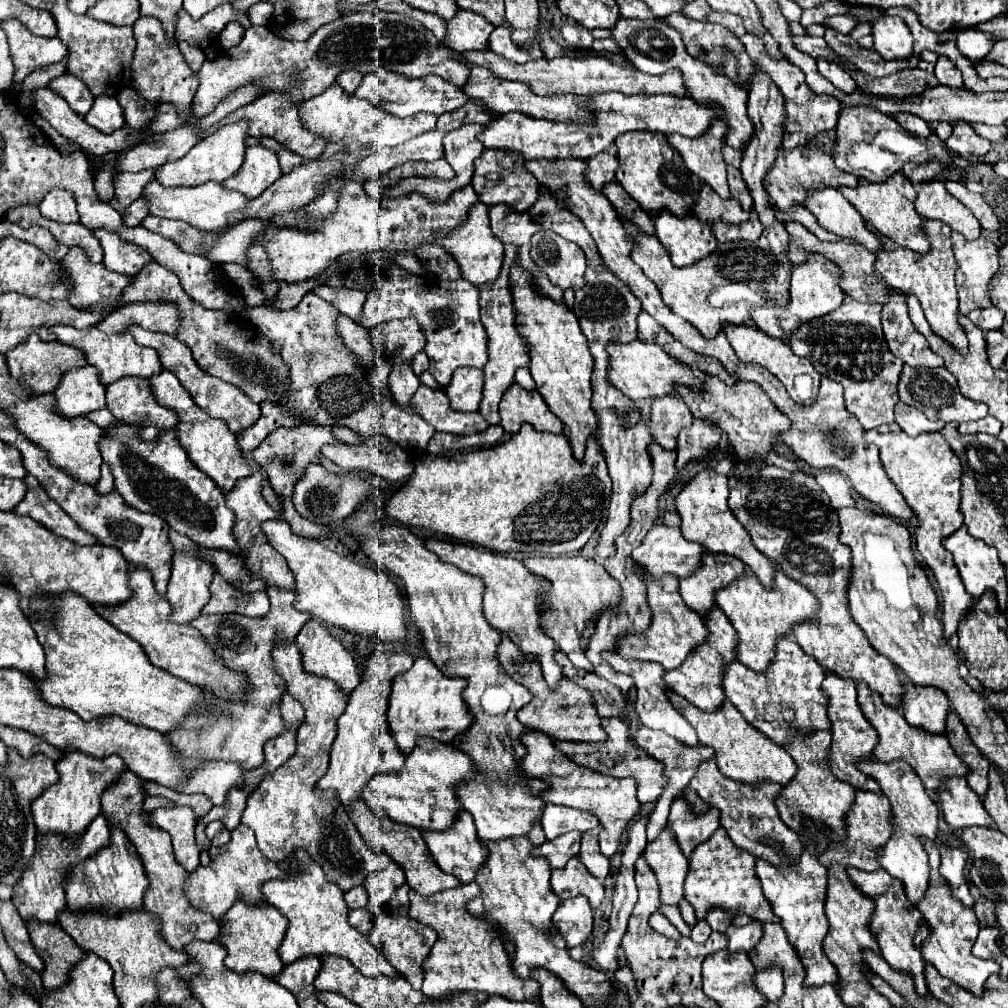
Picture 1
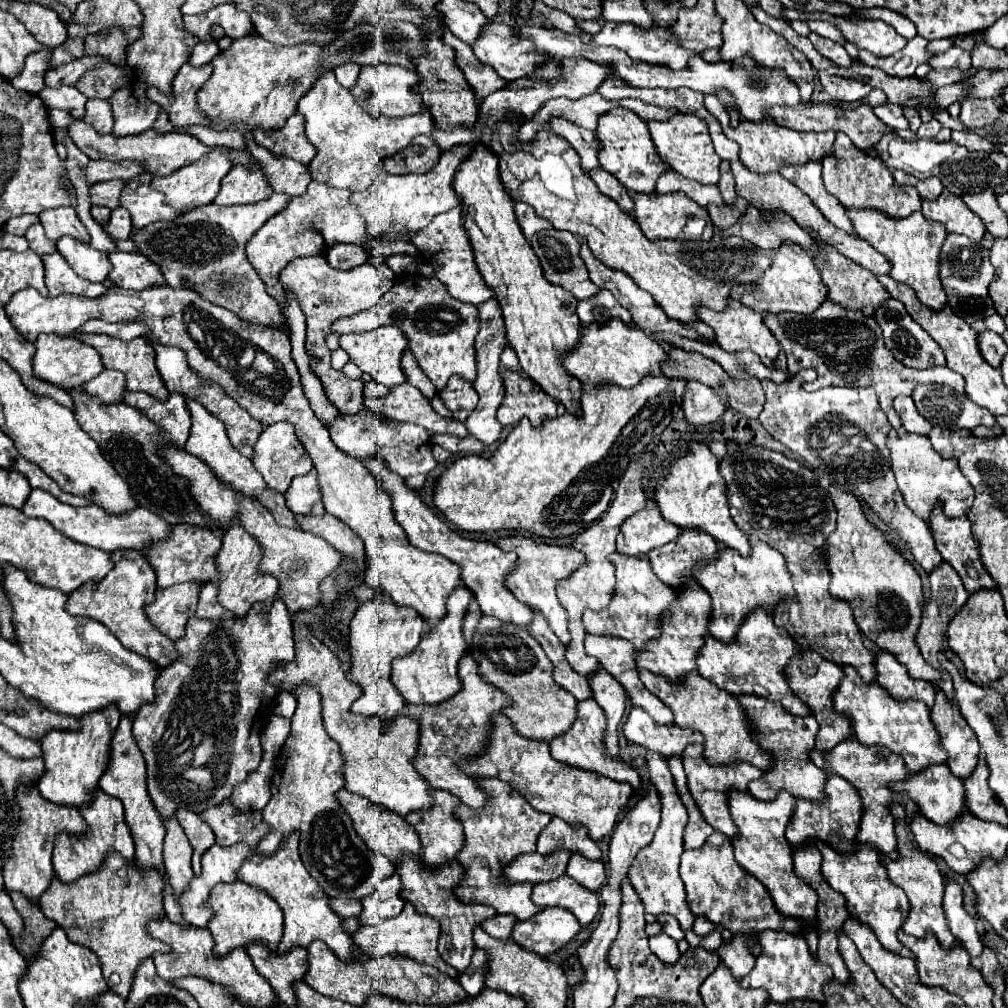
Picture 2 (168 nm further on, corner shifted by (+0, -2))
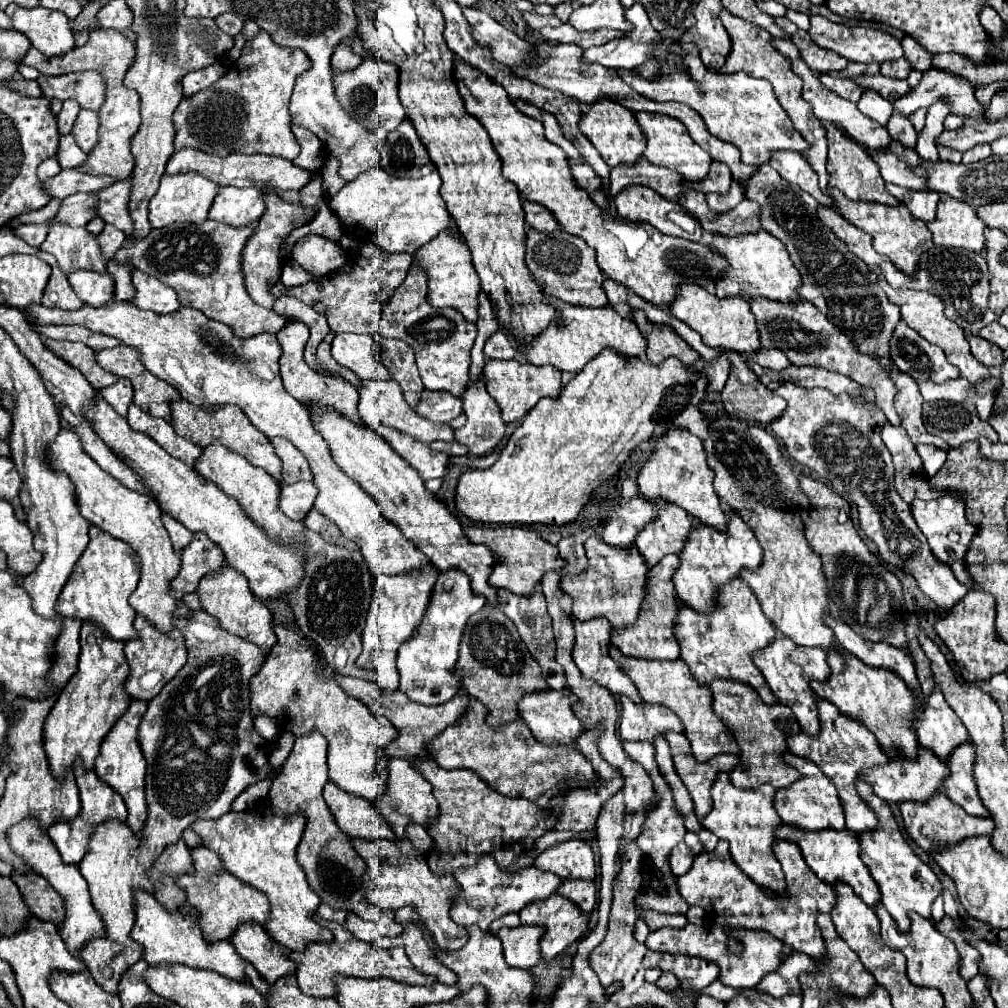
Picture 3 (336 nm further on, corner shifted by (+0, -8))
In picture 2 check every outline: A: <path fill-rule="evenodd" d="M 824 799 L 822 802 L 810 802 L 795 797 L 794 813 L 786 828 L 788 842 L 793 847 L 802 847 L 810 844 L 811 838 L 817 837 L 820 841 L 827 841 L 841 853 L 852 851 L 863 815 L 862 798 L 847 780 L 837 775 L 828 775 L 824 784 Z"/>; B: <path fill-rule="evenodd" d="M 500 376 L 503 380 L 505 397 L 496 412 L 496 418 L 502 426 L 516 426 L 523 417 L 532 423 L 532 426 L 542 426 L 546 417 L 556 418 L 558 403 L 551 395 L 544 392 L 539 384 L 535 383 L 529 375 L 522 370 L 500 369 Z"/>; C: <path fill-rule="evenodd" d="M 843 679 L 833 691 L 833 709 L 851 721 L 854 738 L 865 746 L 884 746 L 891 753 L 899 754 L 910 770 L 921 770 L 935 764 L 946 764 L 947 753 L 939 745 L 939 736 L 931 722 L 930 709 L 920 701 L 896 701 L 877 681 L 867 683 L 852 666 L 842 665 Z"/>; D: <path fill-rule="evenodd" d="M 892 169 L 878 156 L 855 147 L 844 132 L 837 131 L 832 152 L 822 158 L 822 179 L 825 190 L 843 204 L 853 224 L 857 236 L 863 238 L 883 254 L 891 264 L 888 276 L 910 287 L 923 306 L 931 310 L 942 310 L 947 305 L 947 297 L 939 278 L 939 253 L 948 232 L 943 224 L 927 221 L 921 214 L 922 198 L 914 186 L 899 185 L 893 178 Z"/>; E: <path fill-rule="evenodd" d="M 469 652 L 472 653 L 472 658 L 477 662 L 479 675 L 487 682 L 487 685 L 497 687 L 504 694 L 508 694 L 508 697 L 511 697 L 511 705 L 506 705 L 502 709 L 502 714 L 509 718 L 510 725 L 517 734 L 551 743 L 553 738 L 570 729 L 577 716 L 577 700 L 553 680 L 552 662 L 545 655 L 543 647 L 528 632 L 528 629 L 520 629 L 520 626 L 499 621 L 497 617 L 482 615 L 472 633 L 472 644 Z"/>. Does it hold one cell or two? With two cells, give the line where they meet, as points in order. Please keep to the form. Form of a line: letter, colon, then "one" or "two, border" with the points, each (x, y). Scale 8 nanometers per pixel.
A: one
B: one
C: one
D: two, border (846, 209), (874, 208), (895, 217), (903, 217), (916, 210), (919, 211)
E: one

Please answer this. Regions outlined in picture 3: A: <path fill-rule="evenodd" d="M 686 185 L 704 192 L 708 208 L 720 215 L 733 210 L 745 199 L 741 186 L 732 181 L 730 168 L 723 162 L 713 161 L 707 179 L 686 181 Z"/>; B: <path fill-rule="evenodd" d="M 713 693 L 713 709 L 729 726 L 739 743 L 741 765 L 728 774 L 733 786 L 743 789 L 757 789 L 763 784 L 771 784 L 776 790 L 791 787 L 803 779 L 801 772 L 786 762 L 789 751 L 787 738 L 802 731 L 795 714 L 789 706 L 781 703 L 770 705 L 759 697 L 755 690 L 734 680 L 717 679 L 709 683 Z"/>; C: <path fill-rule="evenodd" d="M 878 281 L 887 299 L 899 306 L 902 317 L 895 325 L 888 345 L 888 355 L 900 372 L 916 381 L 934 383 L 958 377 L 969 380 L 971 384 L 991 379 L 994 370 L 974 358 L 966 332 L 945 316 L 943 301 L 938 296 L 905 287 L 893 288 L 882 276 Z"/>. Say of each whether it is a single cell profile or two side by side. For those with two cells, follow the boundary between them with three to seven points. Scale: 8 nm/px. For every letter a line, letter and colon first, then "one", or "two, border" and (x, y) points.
A: two, border (731, 180), (725, 194), (717, 194), (715, 192), (706, 194)
B: one
C: two, border (902, 318), (928, 341), (937, 345), (942, 350), (946, 359), (956, 367), (960, 376)

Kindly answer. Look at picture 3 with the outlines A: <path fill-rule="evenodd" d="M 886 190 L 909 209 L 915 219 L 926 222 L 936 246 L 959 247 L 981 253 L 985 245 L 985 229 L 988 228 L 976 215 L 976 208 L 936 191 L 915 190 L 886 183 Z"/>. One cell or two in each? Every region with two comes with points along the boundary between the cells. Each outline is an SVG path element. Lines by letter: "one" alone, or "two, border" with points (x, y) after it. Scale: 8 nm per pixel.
A: two, border (940, 193), (935, 208), (935, 217), (926, 223)

